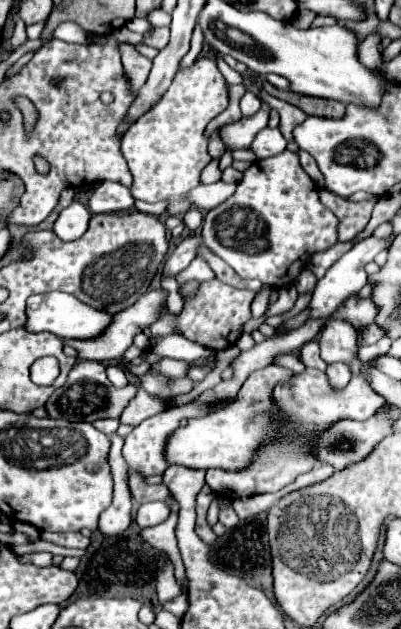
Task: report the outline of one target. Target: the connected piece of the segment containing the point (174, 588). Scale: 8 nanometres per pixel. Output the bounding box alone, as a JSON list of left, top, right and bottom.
[156,563,182,605]

